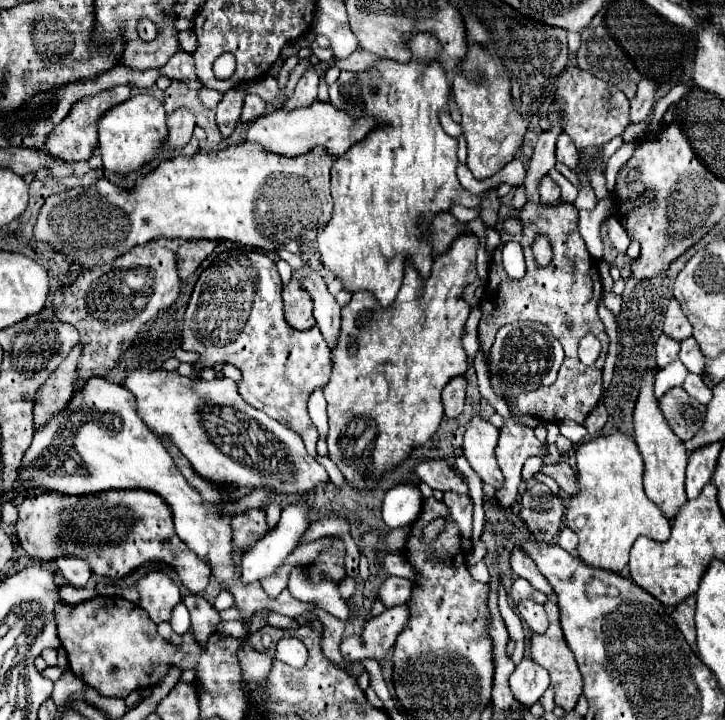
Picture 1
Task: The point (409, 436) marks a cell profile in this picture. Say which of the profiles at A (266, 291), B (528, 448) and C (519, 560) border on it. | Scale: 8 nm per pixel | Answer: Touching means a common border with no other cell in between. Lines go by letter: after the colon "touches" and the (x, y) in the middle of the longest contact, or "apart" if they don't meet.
A: touches (331, 368)
B: apart
C: apart

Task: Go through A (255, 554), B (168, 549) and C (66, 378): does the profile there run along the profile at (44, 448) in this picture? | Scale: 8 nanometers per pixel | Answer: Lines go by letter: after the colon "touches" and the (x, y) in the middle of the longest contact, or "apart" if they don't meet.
A: touches (241, 577)
B: touches (143, 490)
C: touches (56, 415)

